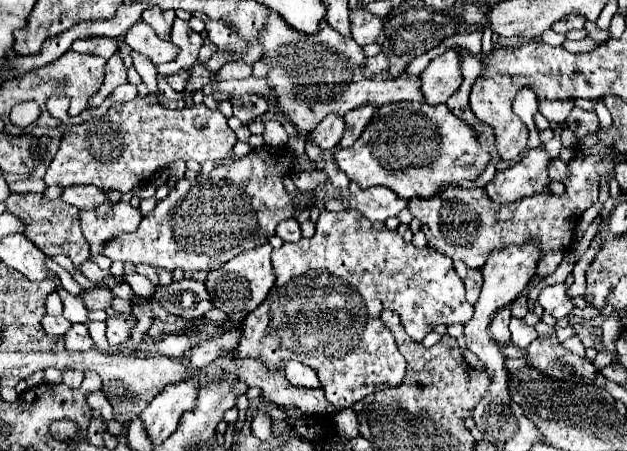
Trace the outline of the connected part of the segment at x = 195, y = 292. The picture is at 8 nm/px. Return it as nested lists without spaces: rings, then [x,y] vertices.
[[[181,279],[167,287],[157,287],[153,297],[161,299],[169,313],[185,319],[201,319],[207,311],[213,309],[213,301],[205,283],[195,279]]]

